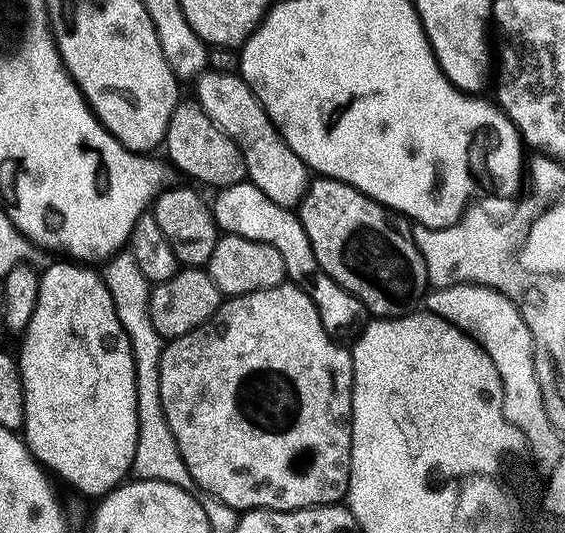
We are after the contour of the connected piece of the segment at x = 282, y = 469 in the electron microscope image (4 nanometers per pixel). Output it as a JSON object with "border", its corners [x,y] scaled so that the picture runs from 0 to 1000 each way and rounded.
{"border":[[[504,527],[497,531],[494,538],[480,538],[478,542],[464,542],[450,550],[414,553],[398,559],[384,583],[377,587],[363,606],[356,608],[354,614],[329,623],[327,629],[299,634],[296,642],[292,642],[287,677],[283,679],[283,743],[287,745],[287,767],[290,769],[294,790],[301,797],[301,812],[308,812],[308,827],[315,835],[319,856],[333,882],[333,897],[342,908],[347,904],[349,910],[368,927],[368,932],[384,936],[386,940],[400,940],[400,947],[418,953],[418,957],[427,962],[434,959],[451,959],[455,955],[473,955],[476,959],[529,959],[533,951],[595,947],[614,931],[616,889],[623,878],[623,660],[614,649],[607,651],[605,645],[593,644],[588,636],[593,634],[589,634],[584,623],[570,610],[570,595],[556,572],[556,565],[549,565],[549,557],[533,538]]]}

